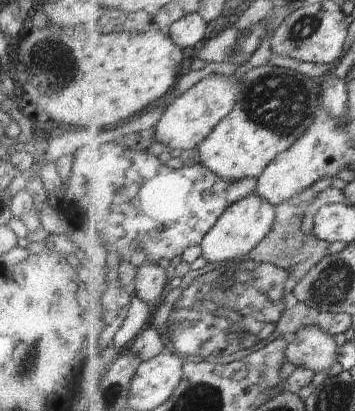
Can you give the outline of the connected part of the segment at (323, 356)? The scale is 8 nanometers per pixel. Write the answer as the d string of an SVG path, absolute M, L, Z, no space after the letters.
M309 325L293 333L288 341L285 360L296 366L305 366L314 372L323 372L326 377L332 374L328 370L337 360L337 347L333 335L315 325Z

